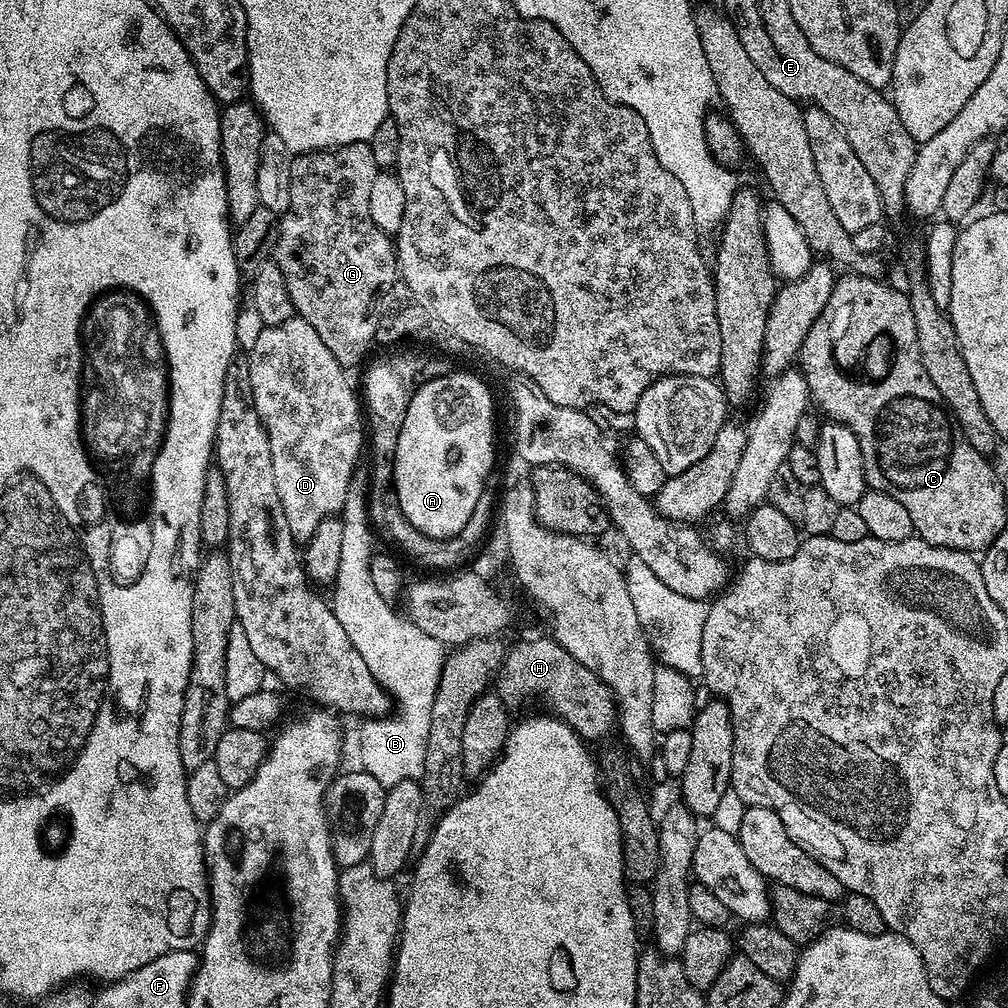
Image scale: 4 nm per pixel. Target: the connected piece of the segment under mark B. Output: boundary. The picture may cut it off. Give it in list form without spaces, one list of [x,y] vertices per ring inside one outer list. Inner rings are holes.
[[[360,484],[351,486],[356,488],[356,500],[346,496],[344,503],[344,545],[330,603],[338,622],[342,622],[342,630],[346,630],[346,638],[354,642],[354,650],[362,654],[362,662],[366,662],[370,674],[394,701],[391,714],[365,719],[360,728],[359,767],[368,772],[370,778],[378,778],[387,790],[398,786],[398,782],[423,777],[426,738],[430,738],[430,714],[434,711],[434,694],[438,690],[446,648],[435,643],[408,618],[400,617],[392,609],[395,607],[374,590],[374,582],[370,582],[370,562],[374,551],[372,528],[368,525],[370,492],[360,492]]]

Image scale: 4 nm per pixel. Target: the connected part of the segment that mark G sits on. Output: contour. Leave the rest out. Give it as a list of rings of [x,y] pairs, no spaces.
[[[366,142],[293,155],[290,206],[279,217],[279,228],[270,253],[278,270],[282,270],[293,313],[314,326],[326,350],[330,350],[330,354],[334,354],[346,370],[352,370],[355,364],[365,363],[378,326],[376,301],[398,280],[393,237],[378,230],[378,226],[374,226],[374,218],[370,218],[370,186],[377,171],[374,154],[370,154],[370,146]]]

